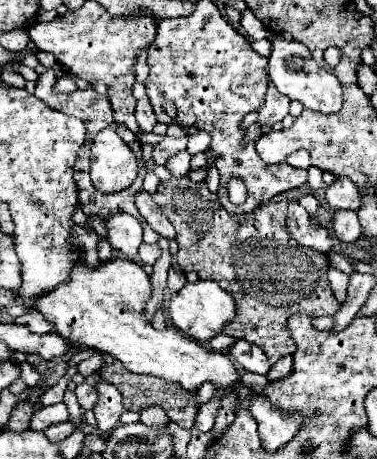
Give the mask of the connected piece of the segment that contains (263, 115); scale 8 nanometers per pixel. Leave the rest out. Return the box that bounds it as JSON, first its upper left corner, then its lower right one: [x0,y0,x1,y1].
[257,81,291,127]

